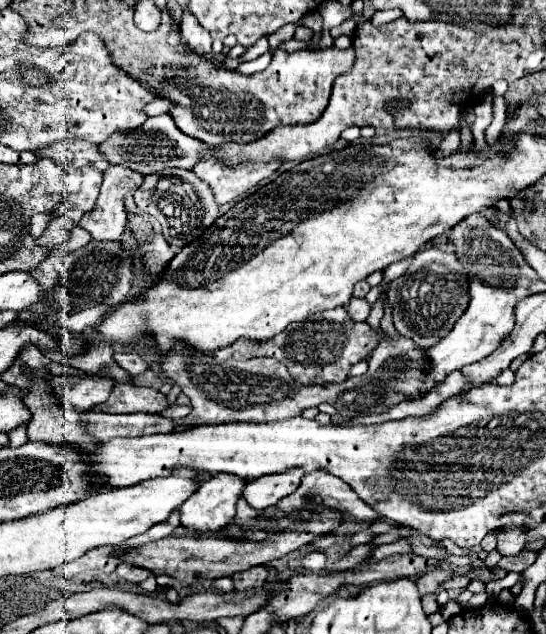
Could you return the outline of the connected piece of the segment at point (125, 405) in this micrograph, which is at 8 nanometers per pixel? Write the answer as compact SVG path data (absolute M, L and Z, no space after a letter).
M116 383L110 399L102 403L102 407L94 407L94 411L104 413L134 413L136 405L146 405L146 411L158 413L170 407L168 397L152 387L138 387L138 385L124 385Z

